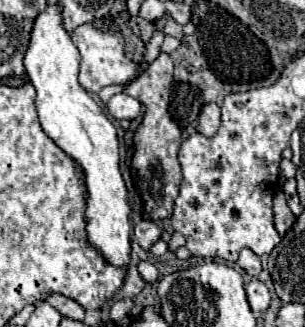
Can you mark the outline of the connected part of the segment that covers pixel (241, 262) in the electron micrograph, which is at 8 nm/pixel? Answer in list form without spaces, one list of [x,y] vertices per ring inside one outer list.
[[[243,249],[239,253],[239,259],[237,259],[237,265],[241,269],[245,269],[249,275],[257,277],[261,273],[261,259],[251,251],[251,249]]]

